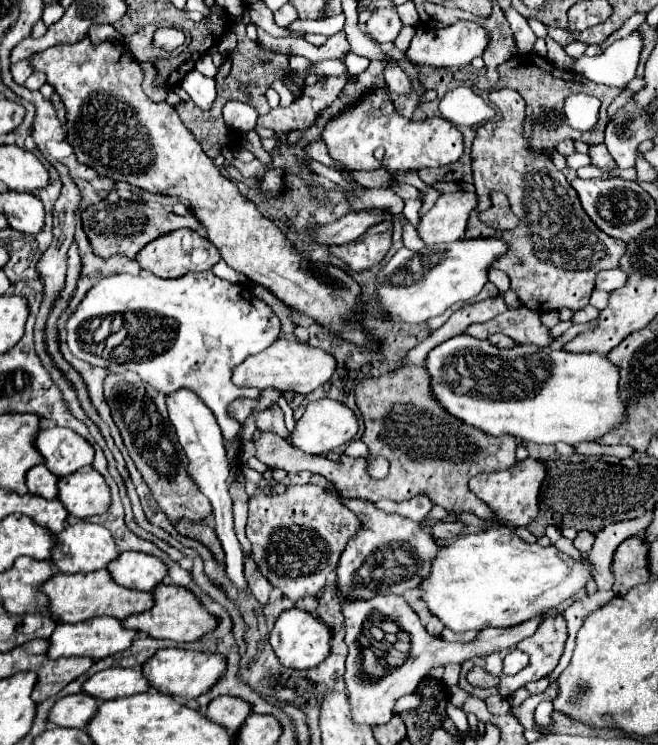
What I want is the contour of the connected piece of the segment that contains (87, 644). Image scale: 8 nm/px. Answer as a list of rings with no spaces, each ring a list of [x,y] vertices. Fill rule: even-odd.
[[[93,617],[87,619],[85,623],[75,623],[75,625],[57,625],[51,639],[51,647],[49,647],[49,657],[59,659],[59,657],[91,657],[91,659],[103,659],[109,655],[115,655],[119,651],[125,651],[127,647],[131,647],[133,639],[137,637],[139,631],[127,629],[123,627],[123,623],[115,617]]]

